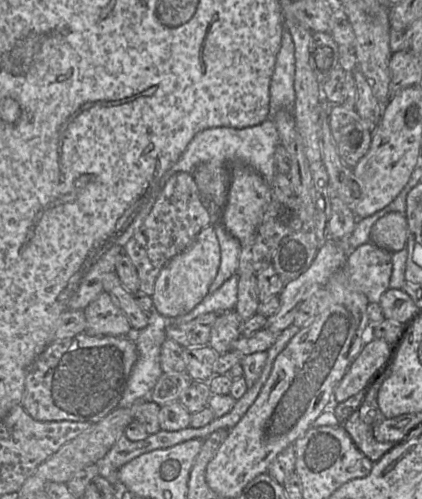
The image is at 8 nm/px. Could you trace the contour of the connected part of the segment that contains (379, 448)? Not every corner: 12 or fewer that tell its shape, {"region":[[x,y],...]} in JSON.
{"region":[[359,409],[341,425],[373,463],[396,445],[377,441]]}

